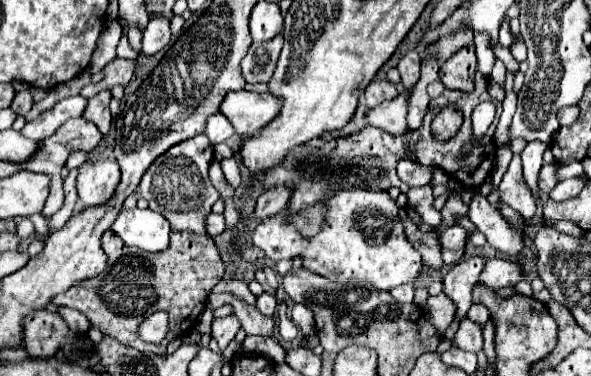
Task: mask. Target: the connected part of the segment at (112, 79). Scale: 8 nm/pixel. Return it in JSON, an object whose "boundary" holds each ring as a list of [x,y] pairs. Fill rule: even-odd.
{"boundary":[[[114,58],[112,62],[108,62],[108,64],[106,64],[102,82],[82,88],[82,92],[80,92],[80,94],[82,94],[82,96],[86,96],[86,98],[92,98],[92,96],[96,96],[96,92],[112,90],[114,86],[122,86],[122,88],[126,88],[126,86],[130,84],[135,68],[136,64],[134,64],[134,62],[130,62],[130,60]]]}

